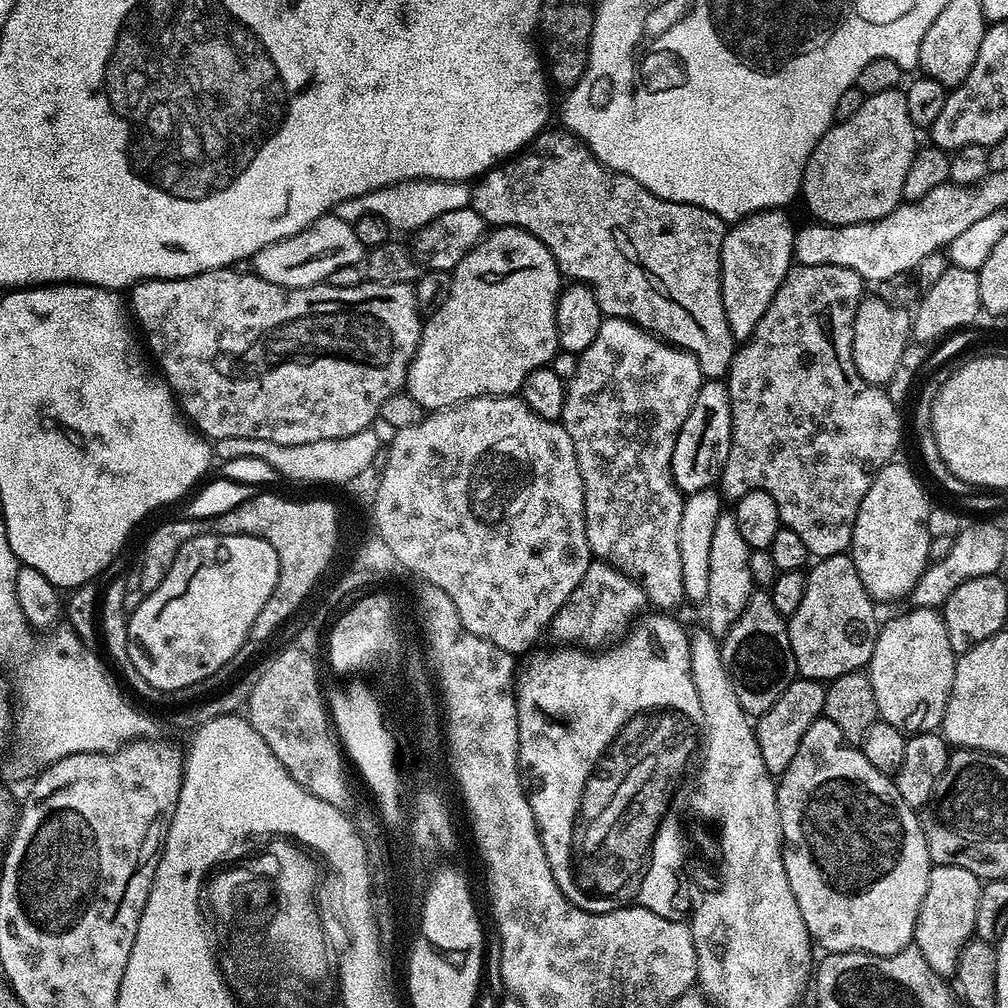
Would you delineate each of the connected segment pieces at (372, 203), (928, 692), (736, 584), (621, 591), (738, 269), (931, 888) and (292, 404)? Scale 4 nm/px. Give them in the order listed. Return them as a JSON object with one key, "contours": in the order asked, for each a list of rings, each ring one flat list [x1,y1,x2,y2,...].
{"contours":[[[402,180,388,188,379,188,360,197,364,202,358,202,352,208,337,204,334,209,335,215,353,222,363,216,377,216,397,233,415,234,430,222,440,220,444,214,450,214,452,210,469,207,472,202,472,188,467,183,454,180]],[[909,607,909,612,896,616,876,633,874,654,868,659,866,675,874,686,879,719,885,720,905,734,935,732,943,725,950,690,954,686,954,670,958,653,950,646,950,634,943,615,935,608]],[[728,510,721,511,714,530,714,542,710,544,710,554,706,565,706,571,708,571,708,621,706,624,713,633,727,633,728,629,743,615,752,598,754,591,754,579,751,572,752,553,753,549,748,547,746,538,742,538,742,530,735,515]],[[593,559,574,594,570,594,562,610,558,610,558,614,552,620,550,636,553,636,557,640,555,643,560,646,579,646,584,650,603,649,612,642,607,640,620,635,623,637,629,631,633,621,645,611,644,604,648,603,648,595,637,580,602,559]],[[769,210,737,223,724,237,722,287,724,313,737,341,748,342,767,317,777,292,794,268,797,229,788,221,784,210]],[[937,864,930,874,926,898,916,919,914,947,922,950,922,956,937,974,945,978,956,975,960,951,976,936,976,919,980,902,982,881,970,870,953,864]],[[233,266,215,268,177,280,142,280,130,292,130,312,139,331,146,337,147,351,175,392,183,415,191,421,196,431,213,441,265,440,282,446,298,446,346,438,350,434,358,434,363,428,372,428,374,422,377,423,383,403,408,383,408,368,412,365,417,346,420,345,422,331,422,304,418,299,417,289,412,284,383,282,369,282,358,286,334,286,325,282,309,288,283,288,257,276,255,271,239,272,240,270]]]}

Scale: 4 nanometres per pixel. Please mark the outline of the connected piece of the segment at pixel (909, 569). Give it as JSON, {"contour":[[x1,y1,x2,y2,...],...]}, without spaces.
{"contour":[[887,464,872,480,856,515,850,555,873,601,911,597,918,578,928,569,934,539,928,528,930,503,920,480,904,464]]}

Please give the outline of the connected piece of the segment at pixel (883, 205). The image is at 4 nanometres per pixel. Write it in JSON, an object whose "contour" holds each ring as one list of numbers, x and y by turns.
{"contour":[[891,88,885,92,873,92,867,97,864,105,852,118,849,120,841,120,835,125,825,136,820,140,820,144,816,147,814,153,814,164,820,167,820,173,816,177,811,177,810,183,806,188,806,196,808,192,808,208,813,212,815,219,822,224,857,224,858,222,870,222,882,218,886,214,890,214,899,208,902,203,904,194,904,183,906,182,906,174,910,174,910,166,914,162,918,151,918,143,916,144,916,135,918,129,916,124,910,118,908,113,908,98,900,88]]}

